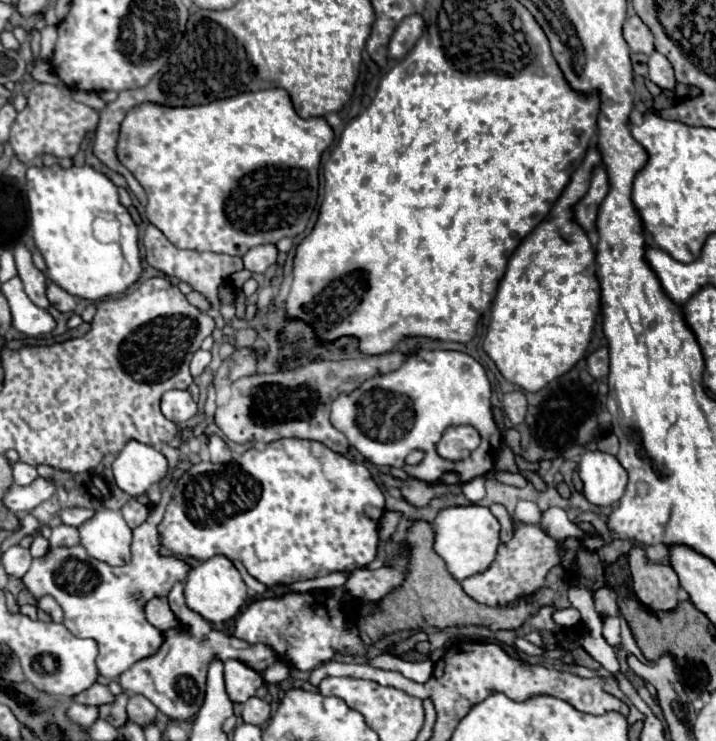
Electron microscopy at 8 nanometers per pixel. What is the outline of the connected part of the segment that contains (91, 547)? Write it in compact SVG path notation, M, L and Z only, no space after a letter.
M103 509L79 527L85 551L109 565L123 565L131 559L131 529L119 511Z

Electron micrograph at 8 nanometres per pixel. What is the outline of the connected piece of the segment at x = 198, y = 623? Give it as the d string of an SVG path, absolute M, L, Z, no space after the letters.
M175 583L175 587L169 593L169 603L177 619L185 625L189 625L189 633L165 633L165 643L161 649L147 657L137 661L133 667L129 667L125 673L119 675L119 683L125 691L133 691L139 695L145 695L163 715L175 721L187 721L197 715L197 711L203 705L205 699L205 677L207 677L207 665L213 657L219 657L221 661L227 659L241 659L245 665L249 665L255 671L265 671L269 665L273 665L279 657L271 651L271 647L263 643L247 643L237 637L229 637L221 631L211 629L211 625L195 611L191 611L185 605L183 597L183 583Z

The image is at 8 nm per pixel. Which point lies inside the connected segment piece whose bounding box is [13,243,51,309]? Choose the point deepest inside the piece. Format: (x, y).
(34, 281)

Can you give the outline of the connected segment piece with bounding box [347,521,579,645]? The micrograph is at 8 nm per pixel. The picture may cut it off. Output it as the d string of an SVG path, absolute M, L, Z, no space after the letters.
M413 521L411 527L405 533L407 541L407 575L405 581L391 593L387 593L381 599L381 605L369 605L361 601L355 609L349 607L349 617L363 617L365 621L353 621L363 637L365 645L373 645L381 637L389 635L391 631L403 631L403 629L417 629L423 625L435 625L439 629L453 627L453 625L485 625L489 629L517 629L531 613L537 613L541 605L553 605L553 607L569 607L569 599L565 593L565 585L571 579L573 559L579 549L579 541L575 537L565 539L561 545L559 563L549 571L543 587L529 595L527 599L517 599L515 603L509 603L507 607L487 607L483 603L477 603L471 599L457 579L447 571L443 559L433 551L433 529L427 521Z

